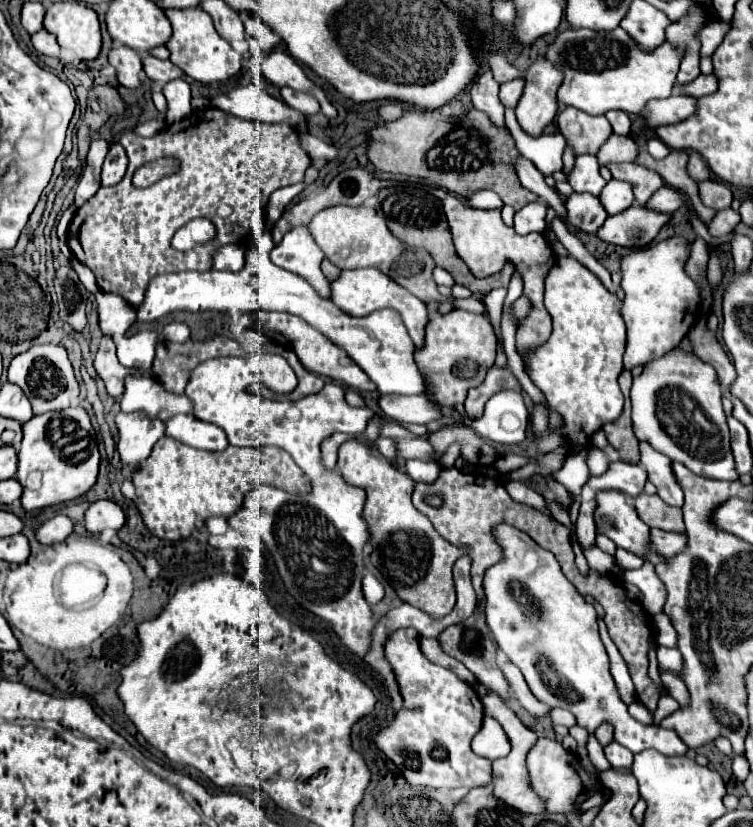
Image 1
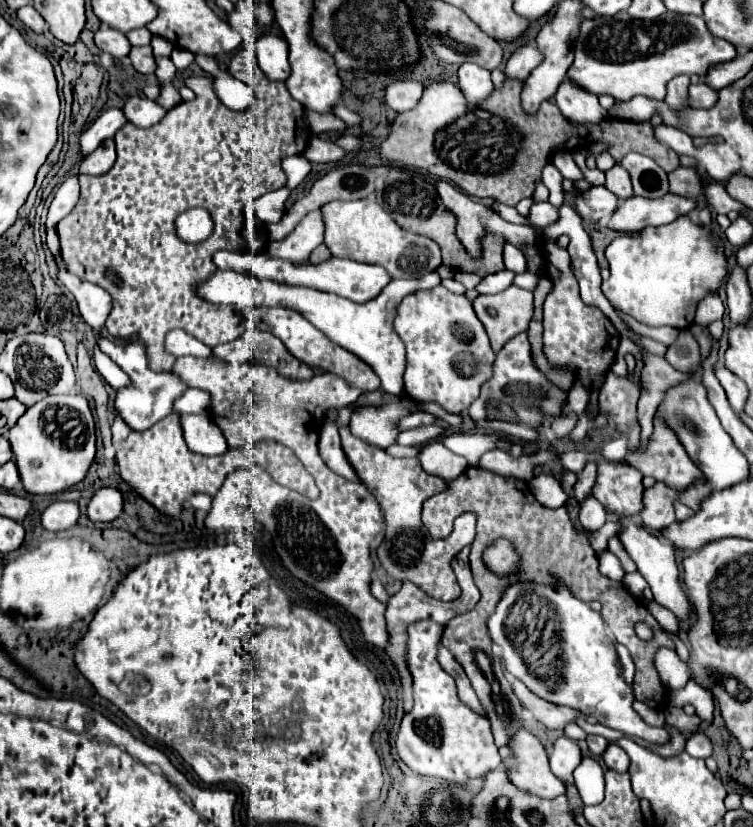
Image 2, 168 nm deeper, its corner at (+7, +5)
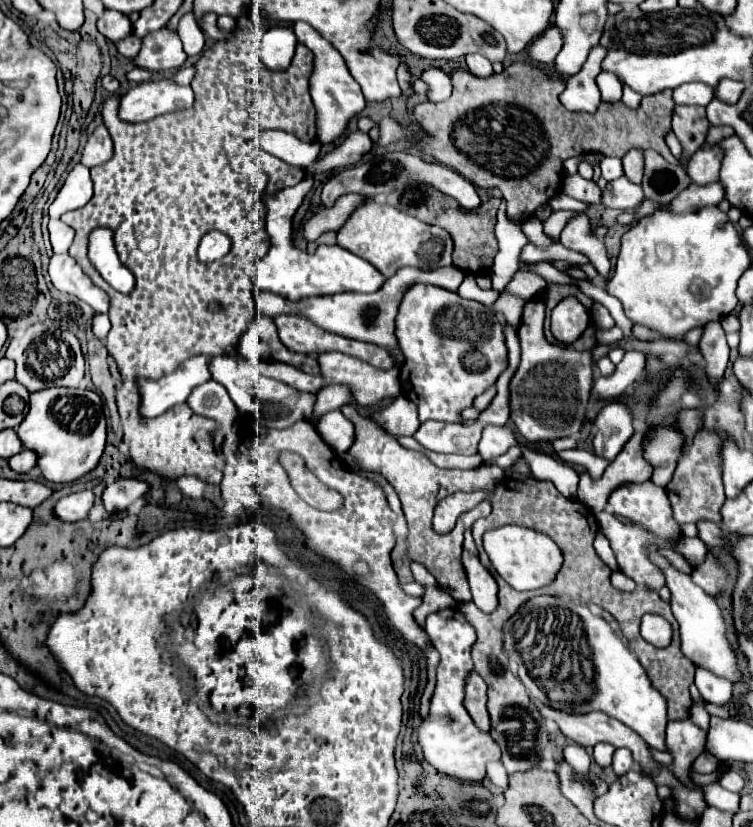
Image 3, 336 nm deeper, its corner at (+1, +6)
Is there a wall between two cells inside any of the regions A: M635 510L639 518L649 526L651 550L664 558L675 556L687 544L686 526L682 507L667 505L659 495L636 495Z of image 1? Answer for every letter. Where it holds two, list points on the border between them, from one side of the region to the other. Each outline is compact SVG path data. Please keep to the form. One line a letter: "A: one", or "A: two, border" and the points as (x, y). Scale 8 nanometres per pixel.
A: two, border (650, 529), (657, 527), (667, 531), (685, 533)

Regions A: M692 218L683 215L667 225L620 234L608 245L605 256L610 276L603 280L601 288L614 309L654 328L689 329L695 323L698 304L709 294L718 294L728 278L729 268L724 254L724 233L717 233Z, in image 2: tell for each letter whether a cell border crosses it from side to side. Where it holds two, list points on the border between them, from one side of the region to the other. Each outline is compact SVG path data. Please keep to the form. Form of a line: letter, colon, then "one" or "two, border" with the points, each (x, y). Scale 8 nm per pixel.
A: one

